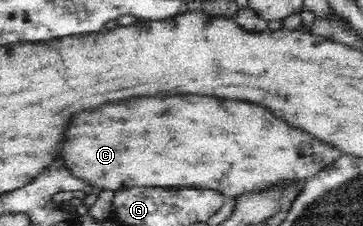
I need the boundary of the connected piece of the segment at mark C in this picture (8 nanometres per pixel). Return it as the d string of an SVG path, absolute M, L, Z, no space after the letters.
M176 94L126 98L122 102L104 104L96 110L82 110L70 122L72 124L68 124L60 148L60 158L72 176L97 191L119 191L132 186L212 188L224 197L234 199L275 185L277 181L307 180L342 155L340 150L288 126L260 104L220 100L214 96Z

